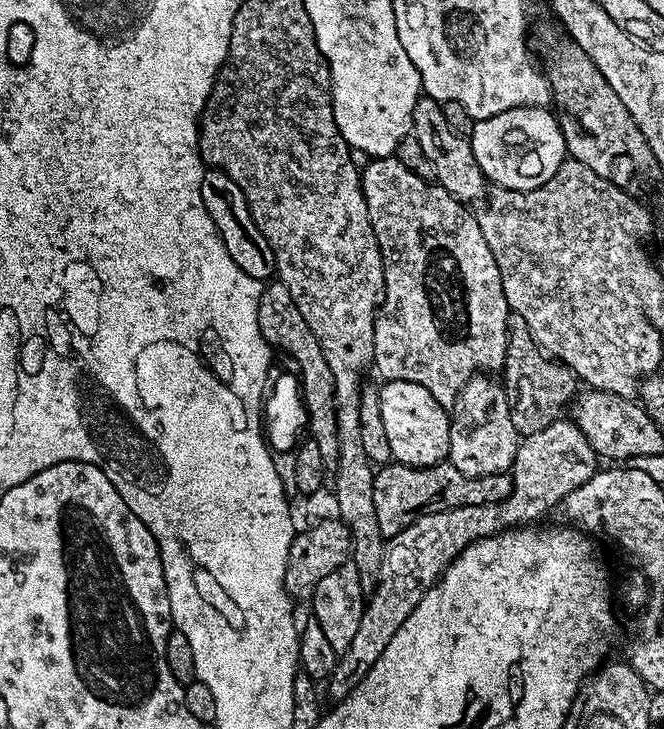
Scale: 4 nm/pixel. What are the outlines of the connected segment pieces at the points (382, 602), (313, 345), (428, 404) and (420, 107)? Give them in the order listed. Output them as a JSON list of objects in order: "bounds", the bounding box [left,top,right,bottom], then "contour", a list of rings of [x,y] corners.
[{"bounds":[326,418,598,701],"contour":[[[561,418],[553,422],[546,430],[538,430],[538,434],[530,434],[521,439],[514,465],[512,492],[501,504],[458,506],[451,510],[426,514],[410,526],[406,526],[398,534],[387,537],[382,558],[382,570],[378,574],[378,582],[374,591],[367,597],[362,622],[358,622],[358,630],[354,633],[350,647],[345,652],[339,653],[336,669],[328,675],[326,687],[328,687],[329,701],[345,700],[350,694],[350,690],[354,690],[354,686],[358,686],[358,682],[362,682],[362,678],[366,678],[370,666],[374,666],[374,662],[378,662],[378,658],[382,658],[382,650],[386,650],[390,638],[394,638],[394,634],[398,634],[398,626],[402,626],[402,622],[406,622],[406,618],[412,613],[414,606],[418,606],[424,593],[440,579],[442,573],[448,569],[448,563],[455,556],[460,555],[462,550],[466,550],[466,546],[487,536],[496,536],[500,532],[506,532],[510,528],[528,526],[539,521],[536,520],[539,516],[546,515],[551,508],[555,509],[560,501],[566,498],[566,494],[578,490],[578,486],[585,484],[597,472],[598,464],[595,462],[597,463],[593,450],[582,434],[582,430],[571,419]]]},{"bounds":[258,282,338,465],"contour":[[[268,282],[263,285],[258,302],[258,326],[264,339],[269,342],[280,340],[280,344],[292,355],[296,363],[300,391],[303,393],[307,412],[307,431],[310,439],[318,446],[325,465],[335,465],[338,460],[338,434],[336,433],[336,410],[334,401],[334,374],[330,374],[330,366],[326,366],[326,358],[322,354],[322,346],[318,346],[318,338],[306,326],[306,318],[298,314],[298,306],[294,306],[294,298],[290,298],[290,290],[279,282]]]},{"bounds":[379,380,450,468],"contour":[[[390,380],[383,387],[379,389],[382,422],[390,441],[392,460],[415,468],[441,463],[448,455],[450,442],[450,416],[446,409],[434,402],[434,394],[426,386],[418,386],[418,382]]]},{"bounds":[411,95,485,202],"contour":[[[421,95],[420,100],[414,106],[411,134],[416,136],[423,153],[426,154],[434,168],[435,183],[441,184],[455,200],[461,202],[485,199],[484,171],[480,169],[474,158],[471,139],[455,132],[450,122],[446,122],[444,105],[441,101],[431,100],[429,96]]]}]

